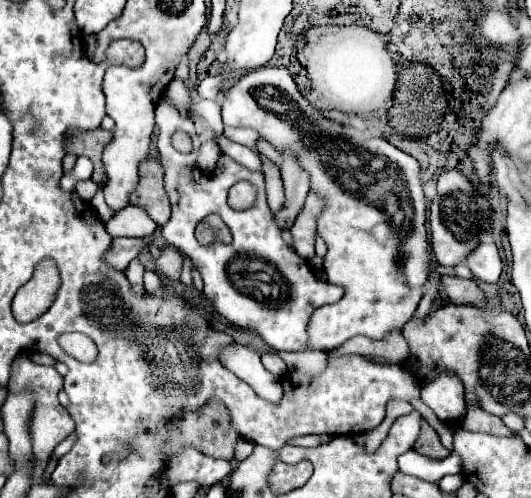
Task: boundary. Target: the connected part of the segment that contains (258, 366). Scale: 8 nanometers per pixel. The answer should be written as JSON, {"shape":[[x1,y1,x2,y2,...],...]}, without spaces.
{"shape":[[243,345,227,347,221,353,221,363,229,371,233,371,237,377,247,381,259,397,267,399,269,403,279,403,281,401,281,397,283,397,281,377,265,371,257,351,253,351,249,347,243,347]]}

